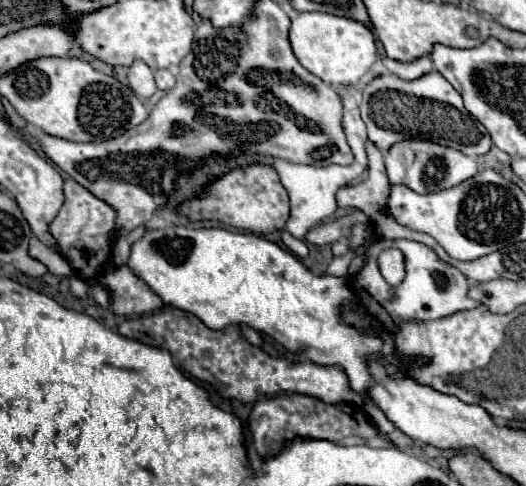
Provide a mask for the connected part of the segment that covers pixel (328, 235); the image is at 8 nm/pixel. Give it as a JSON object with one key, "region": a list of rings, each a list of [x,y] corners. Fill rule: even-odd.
{"region":[[[355,210],[355,212],[351,212],[351,214],[343,216],[343,218],[337,218],[337,220],[333,220],[333,222],[329,222],[329,224],[319,224],[319,226],[311,228],[311,230],[307,232],[307,242],[319,244],[319,246],[331,244],[331,242],[335,242],[335,240],[339,240],[339,238],[343,238],[343,236],[349,236],[353,224],[357,224],[357,222],[367,222],[367,220],[369,220],[369,218],[367,218],[361,210]]]}

